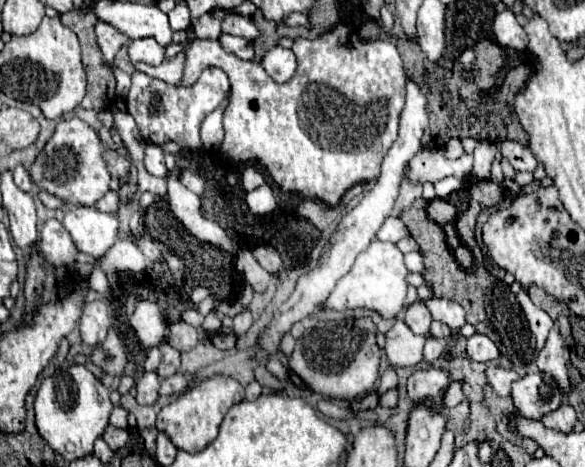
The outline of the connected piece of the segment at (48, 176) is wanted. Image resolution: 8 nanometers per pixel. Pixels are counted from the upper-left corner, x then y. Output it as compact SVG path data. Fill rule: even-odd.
M63 119L55 127L51 139L45 143L43 151L33 161L29 177L39 187L39 191L47 191L65 203L95 205L109 191L111 183L111 175L103 157L105 151L107 147L93 127L81 119Z

